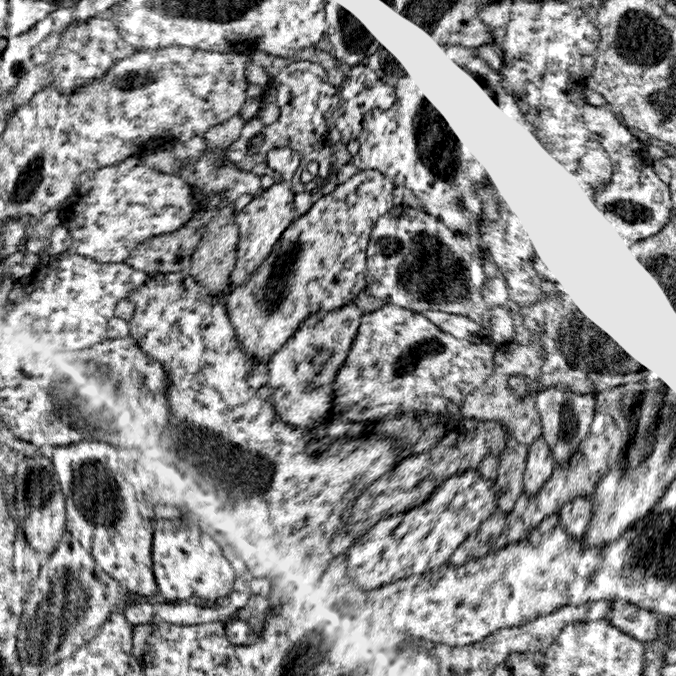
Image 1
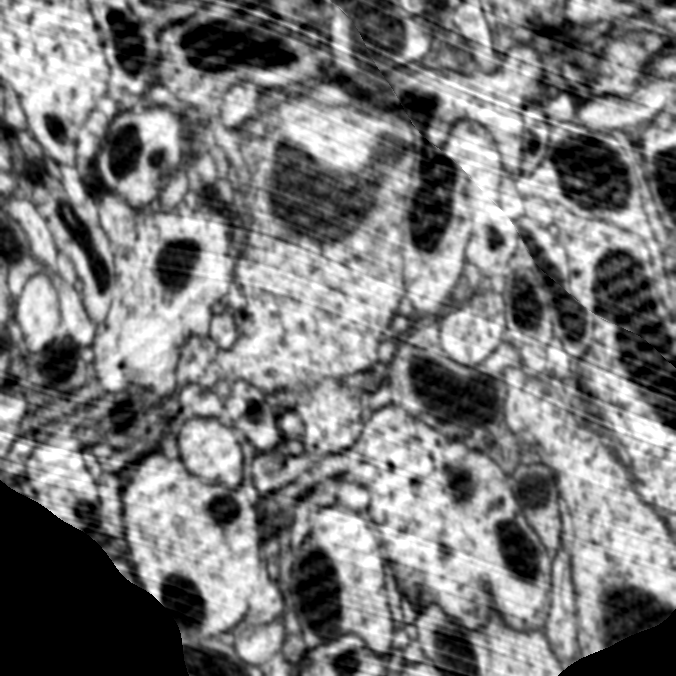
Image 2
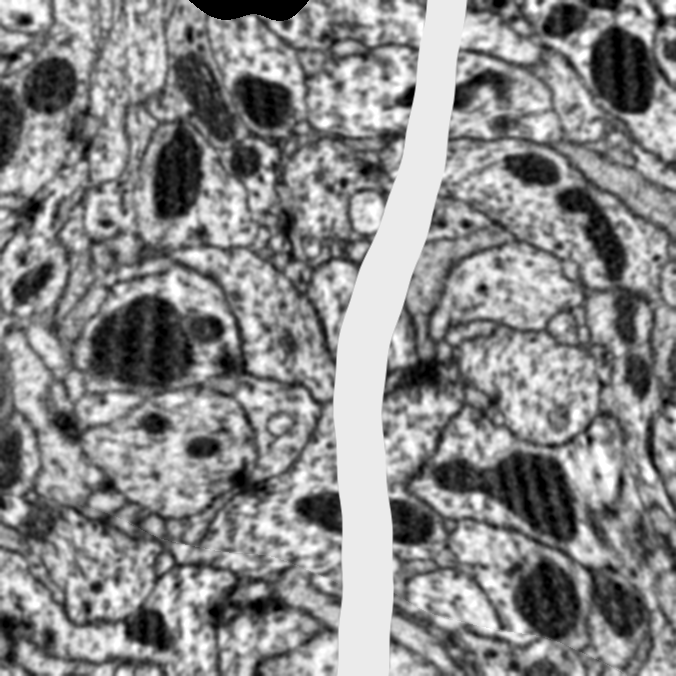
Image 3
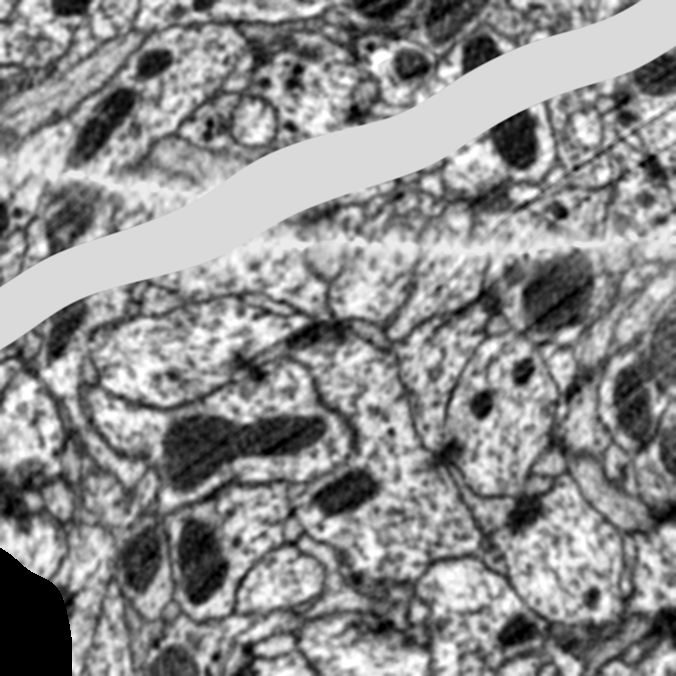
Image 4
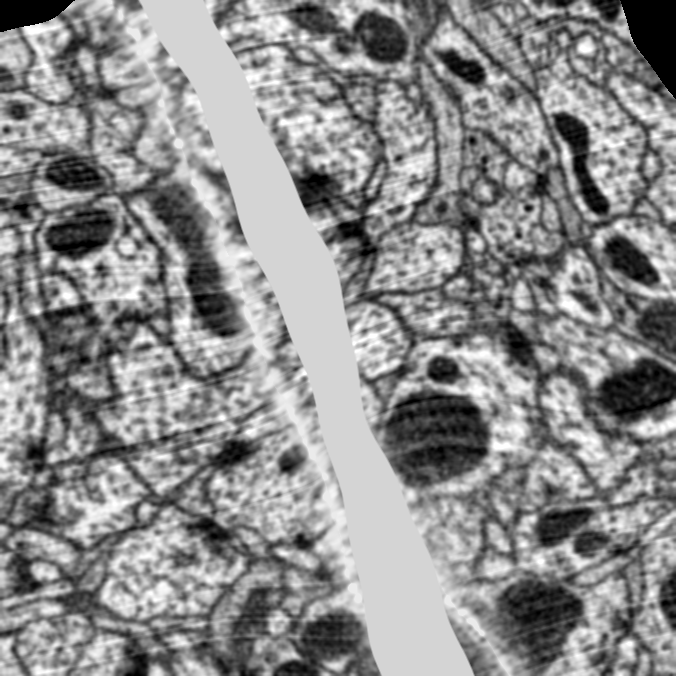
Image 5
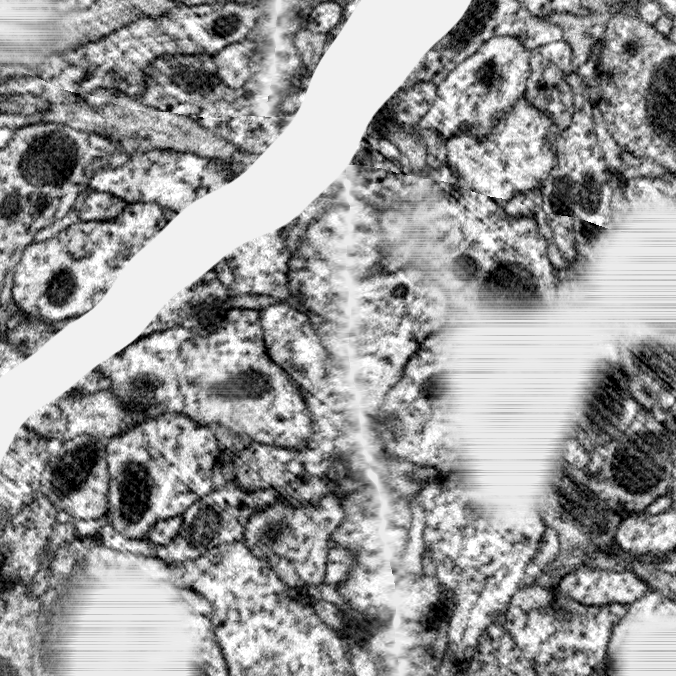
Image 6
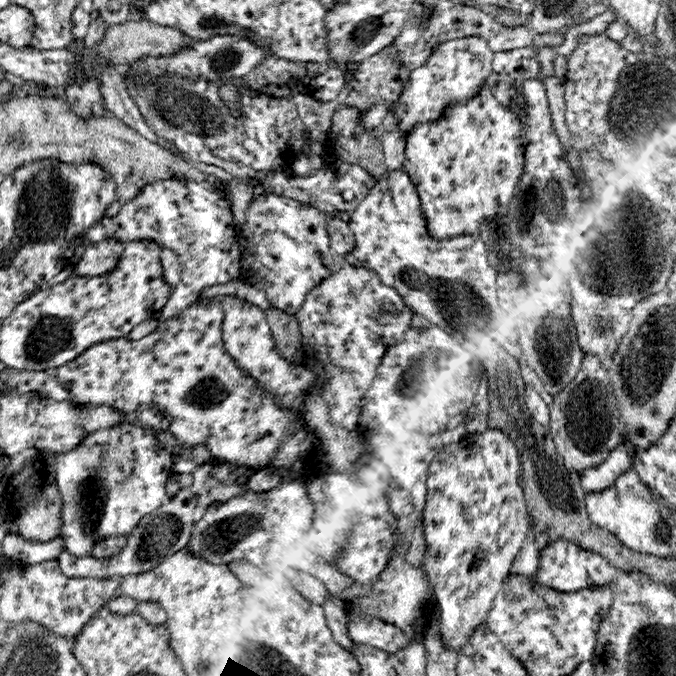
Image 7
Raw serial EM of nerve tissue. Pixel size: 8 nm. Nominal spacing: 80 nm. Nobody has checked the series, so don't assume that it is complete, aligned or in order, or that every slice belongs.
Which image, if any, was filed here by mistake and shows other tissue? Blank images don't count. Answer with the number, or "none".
2

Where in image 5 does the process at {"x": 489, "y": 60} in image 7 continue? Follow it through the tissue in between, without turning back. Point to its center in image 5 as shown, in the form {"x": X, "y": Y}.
{"x": 630, "y": 387}

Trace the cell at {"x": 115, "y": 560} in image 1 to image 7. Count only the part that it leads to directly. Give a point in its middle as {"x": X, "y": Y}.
{"x": 116, "y": 477}

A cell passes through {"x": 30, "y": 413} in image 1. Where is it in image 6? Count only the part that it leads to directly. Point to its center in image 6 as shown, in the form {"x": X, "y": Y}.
{"x": 216, "y": 370}

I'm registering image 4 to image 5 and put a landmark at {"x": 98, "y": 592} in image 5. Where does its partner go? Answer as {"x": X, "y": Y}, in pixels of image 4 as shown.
{"x": 586, "y": 641}

